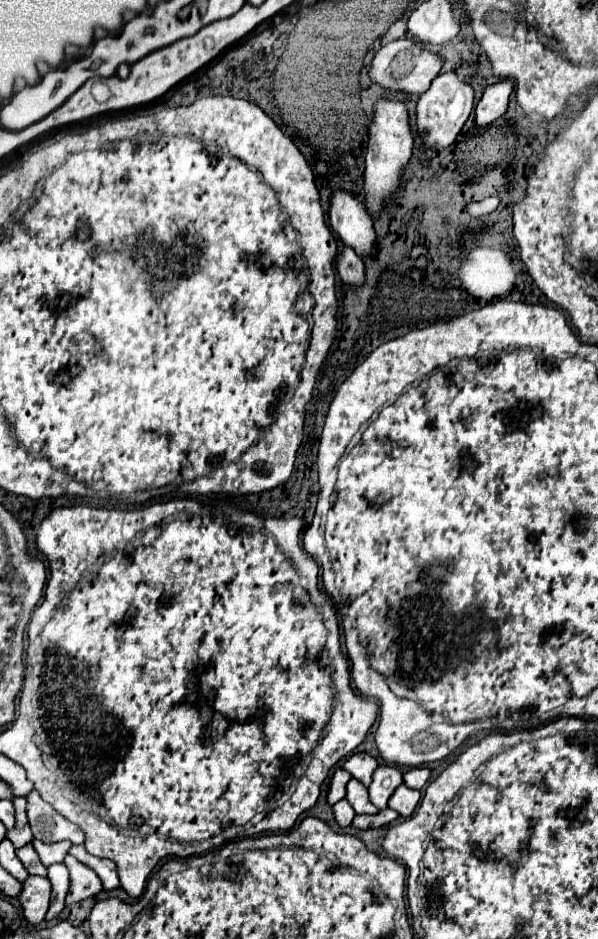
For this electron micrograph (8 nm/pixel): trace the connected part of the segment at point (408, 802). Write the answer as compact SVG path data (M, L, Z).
M401 785L399 791L395 791L395 795L389 799L389 807L395 809L401 817L409 817L419 805L419 799L421 799L419 791L409 789L407 785Z

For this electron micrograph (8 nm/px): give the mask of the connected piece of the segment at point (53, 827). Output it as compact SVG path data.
M31 791L27 795L27 817L35 839L41 839L43 843L57 843L63 839L69 839L75 845L85 843L83 831L59 815L47 801L41 799L37 791Z

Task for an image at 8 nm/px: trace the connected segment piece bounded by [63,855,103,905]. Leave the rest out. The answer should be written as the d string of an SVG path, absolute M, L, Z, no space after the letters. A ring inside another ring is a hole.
M67 855L63 861L69 869L71 875L71 887L69 887L69 895L65 899L67 905L79 903L87 897L95 897L103 891L103 885L99 883L99 877L95 875L95 871L91 871L87 865L79 863L73 855Z

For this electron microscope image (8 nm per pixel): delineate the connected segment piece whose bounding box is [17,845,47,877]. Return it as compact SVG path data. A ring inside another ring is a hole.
M25 845L25 847L17 849L17 857L21 859L21 863L23 863L25 869L29 871L29 875L47 877L47 867L45 867L43 863L39 863L39 855L35 855L35 847Z

